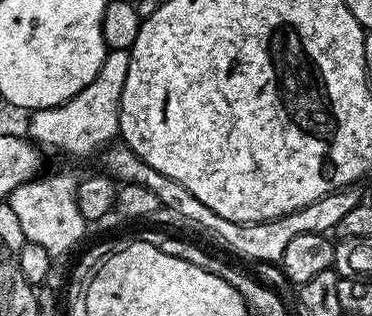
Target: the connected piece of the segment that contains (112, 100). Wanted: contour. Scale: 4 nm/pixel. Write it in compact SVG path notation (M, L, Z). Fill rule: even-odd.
M109 50L95 80L71 100L53 109L41 109L30 115L28 135L38 145L50 146L61 154L89 154L107 146L120 131L123 84L130 67L128 50Z

